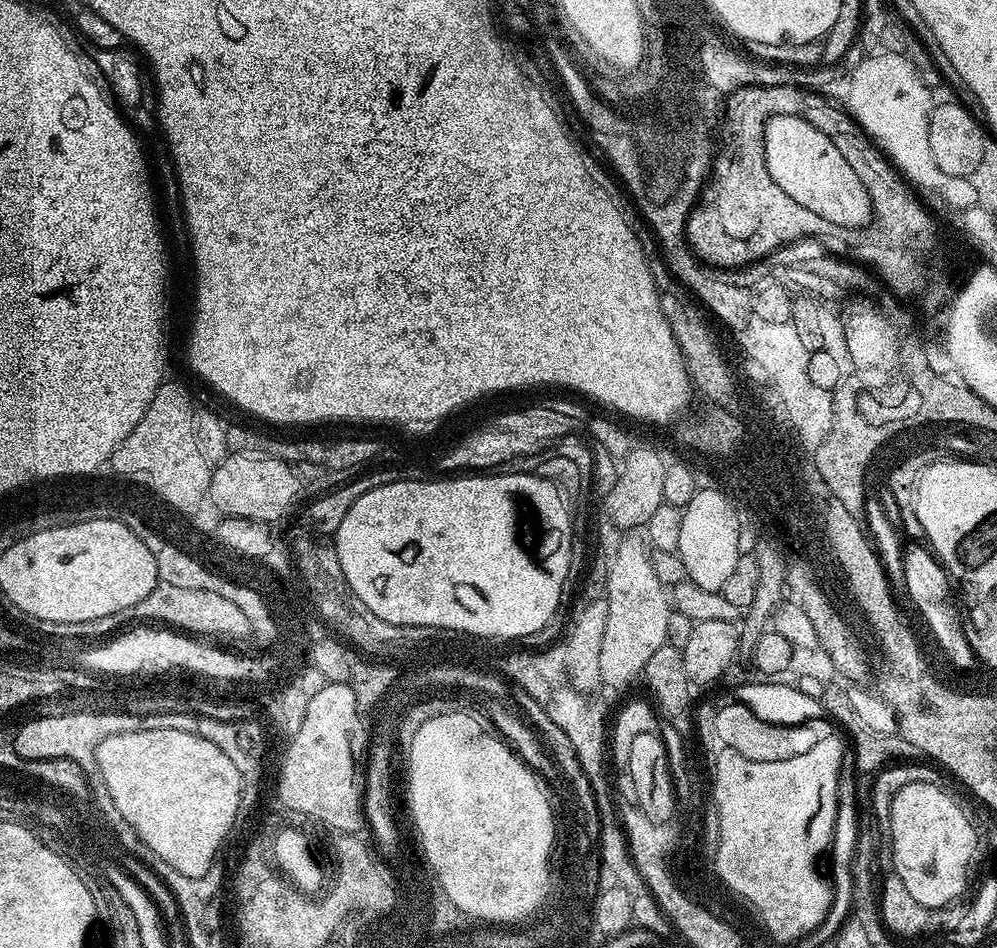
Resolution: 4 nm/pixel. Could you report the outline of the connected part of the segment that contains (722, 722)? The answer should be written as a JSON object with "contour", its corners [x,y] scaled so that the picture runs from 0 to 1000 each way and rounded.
{"contour":[[[738,741],[736,746],[726,748],[719,761],[721,775],[729,781],[730,789],[740,791],[748,800],[756,804],[784,804],[788,800],[800,800],[800,795],[808,795],[808,791],[816,791],[820,783],[828,783],[828,778],[837,775],[837,764],[834,758],[821,757],[800,765],[777,765],[760,757],[755,749]]]}

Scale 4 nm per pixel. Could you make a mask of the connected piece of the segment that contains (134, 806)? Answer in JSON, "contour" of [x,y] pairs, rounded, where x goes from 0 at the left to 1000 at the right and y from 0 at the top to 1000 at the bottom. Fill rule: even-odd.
{"contour":[[[137,768],[135,772],[123,772],[122,774],[114,774],[101,781],[96,786],[96,812],[104,820],[106,832],[110,835],[110,841],[114,844],[114,849],[121,855],[122,863],[133,872],[133,876],[140,882],[142,888],[146,888],[147,892],[155,898],[162,905],[163,909],[169,909],[179,921],[190,924],[193,927],[205,926],[208,920],[213,916],[213,906],[221,899],[221,893],[225,890],[225,885],[230,885],[232,868],[235,867],[235,861],[239,855],[241,844],[241,834],[243,832],[241,818],[235,808],[235,804],[231,804],[231,800],[227,800],[227,795],[213,781],[208,781],[202,776],[196,776],[194,772],[184,772],[178,768],[159,768],[158,770],[146,770],[145,768]]]}

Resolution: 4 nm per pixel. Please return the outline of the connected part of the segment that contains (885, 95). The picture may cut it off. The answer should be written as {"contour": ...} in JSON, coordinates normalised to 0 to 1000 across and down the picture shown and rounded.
{"contour":[[[888,59],[860,68],[855,74],[857,82],[849,102],[849,114],[864,140],[887,161],[912,195],[936,203],[945,214],[960,222],[977,217],[982,205],[972,187],[948,184],[941,171],[937,171],[933,158],[933,120],[937,104],[920,72],[912,72],[905,59]]]}

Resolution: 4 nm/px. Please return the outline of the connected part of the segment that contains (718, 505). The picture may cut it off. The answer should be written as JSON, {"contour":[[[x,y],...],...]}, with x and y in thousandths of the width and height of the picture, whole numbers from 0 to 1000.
{"contour":[[[699,514],[696,525],[684,537],[684,555],[677,583],[682,586],[691,613],[704,622],[725,626],[728,610],[744,585],[740,537],[731,533],[731,524],[721,514]]]}

